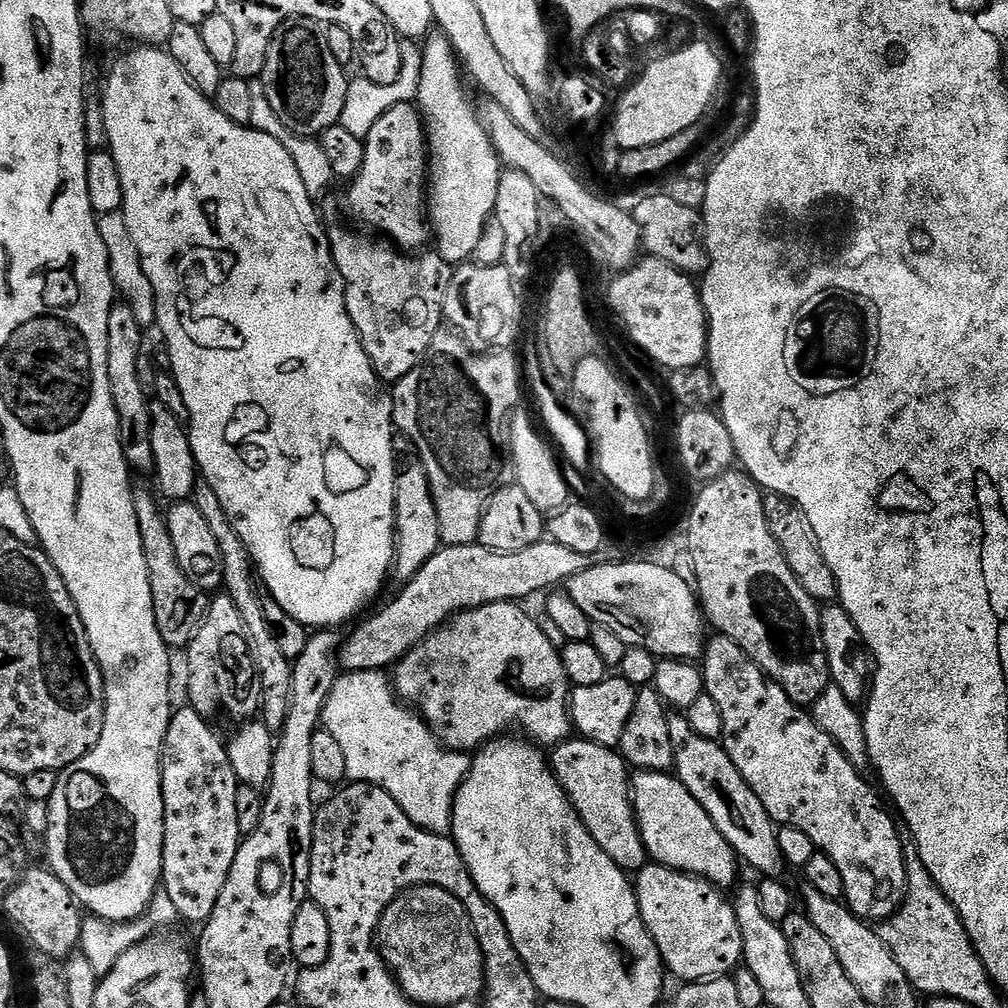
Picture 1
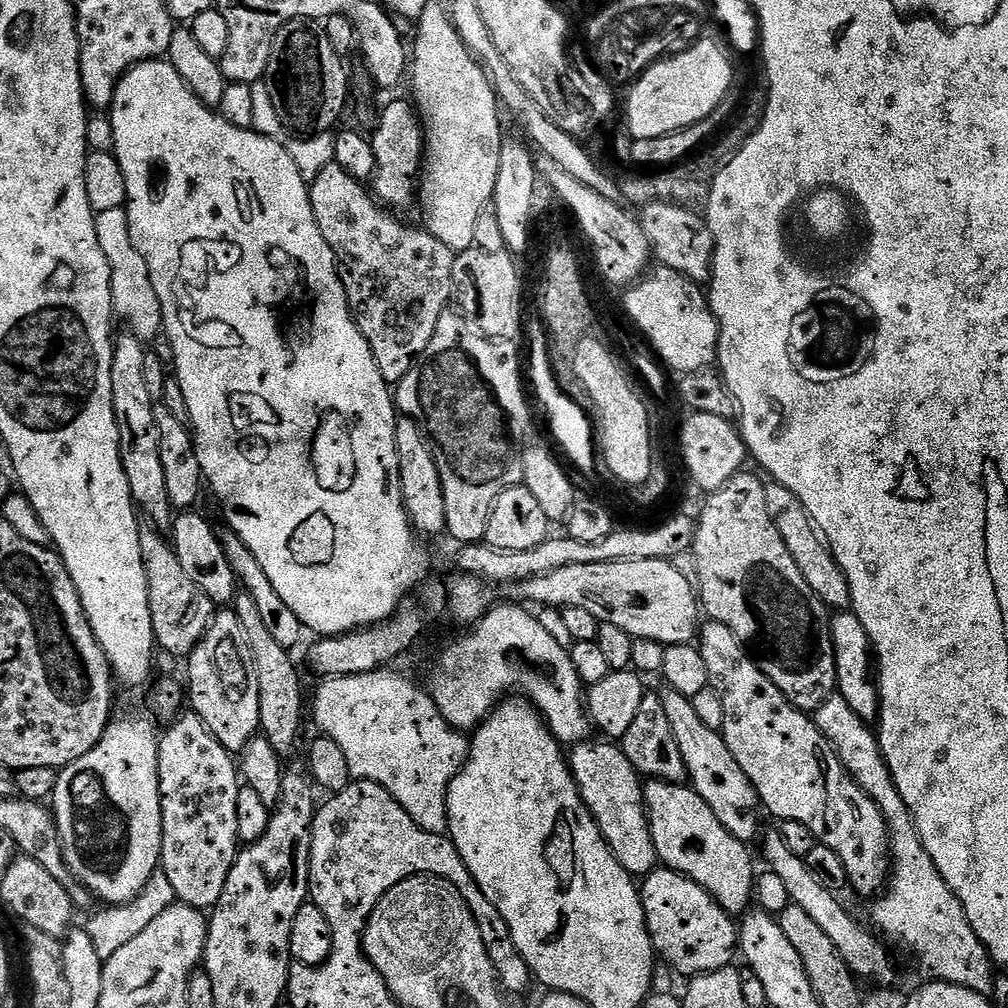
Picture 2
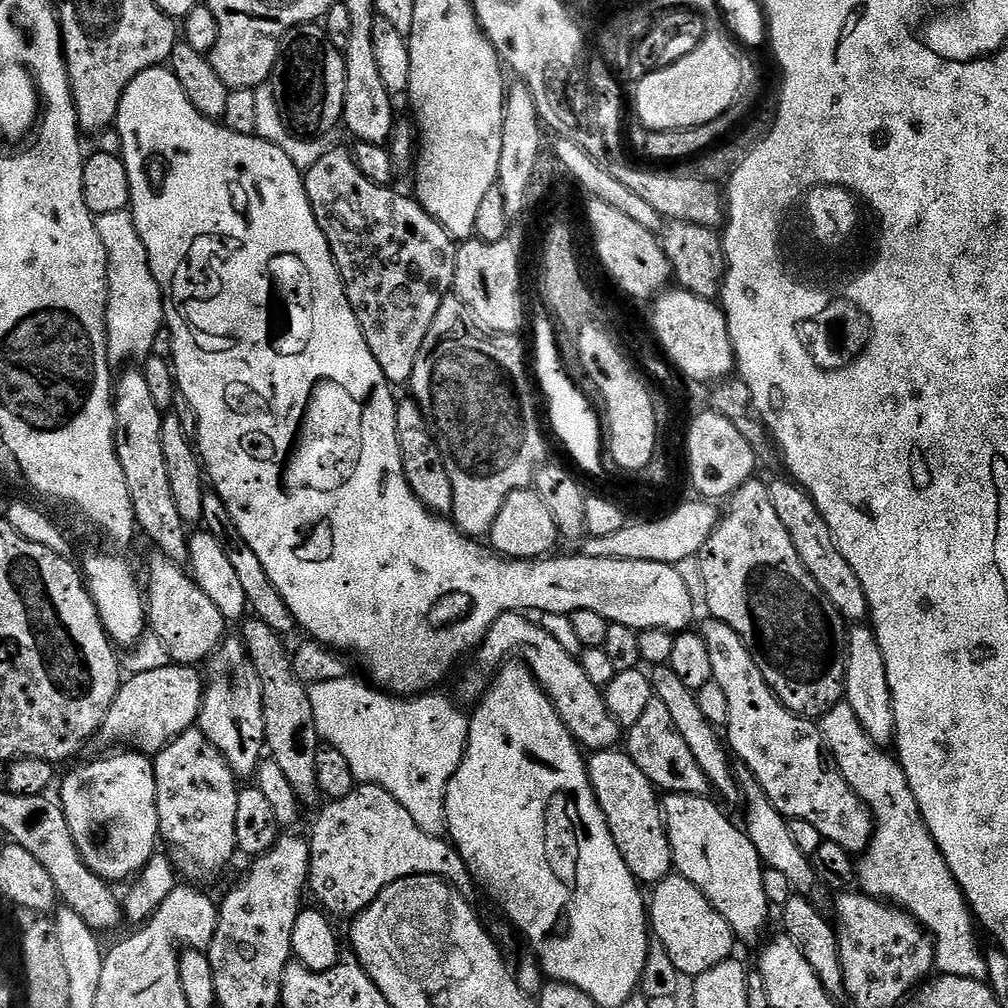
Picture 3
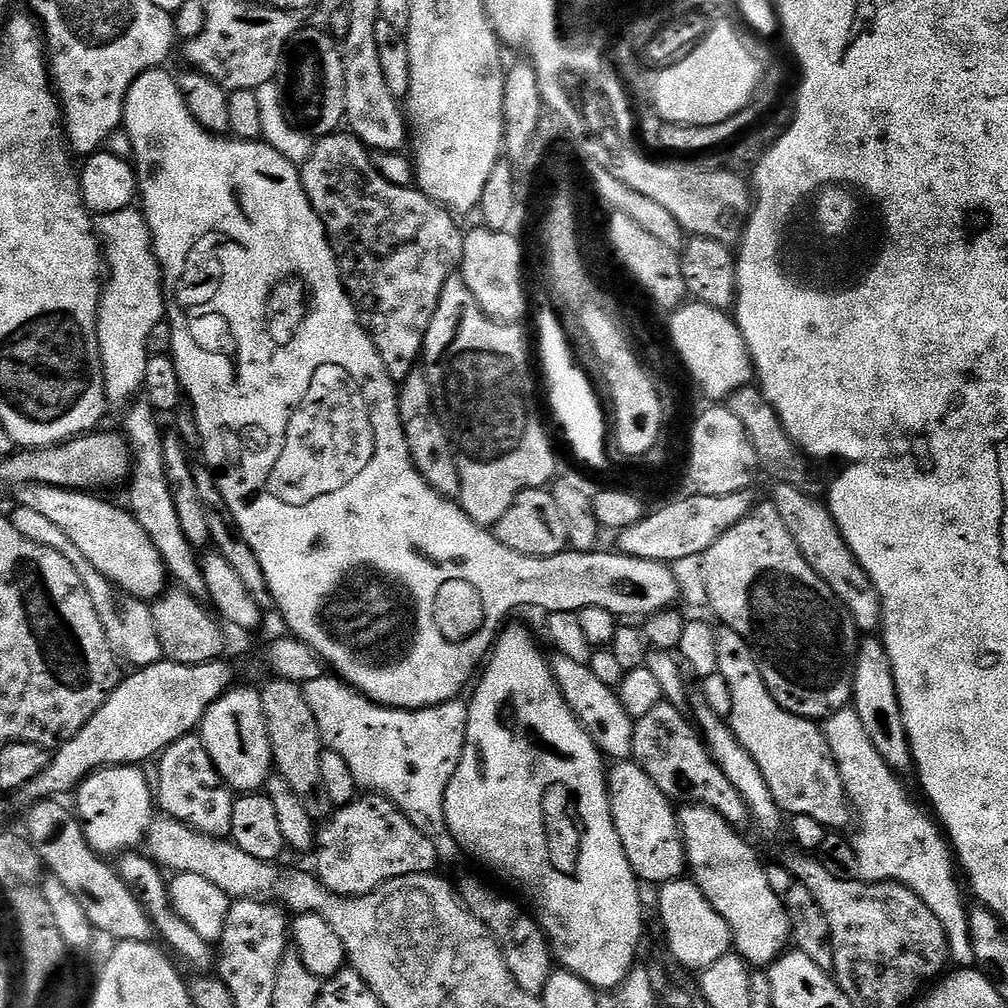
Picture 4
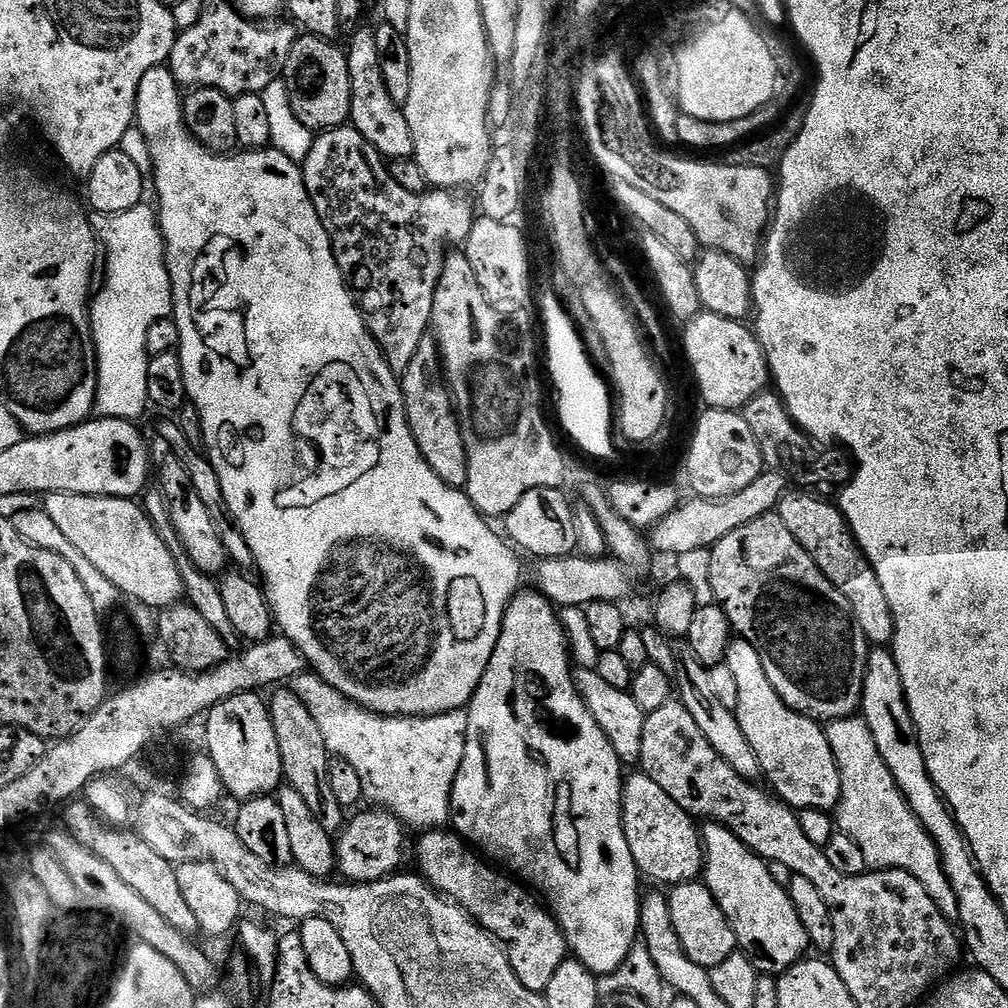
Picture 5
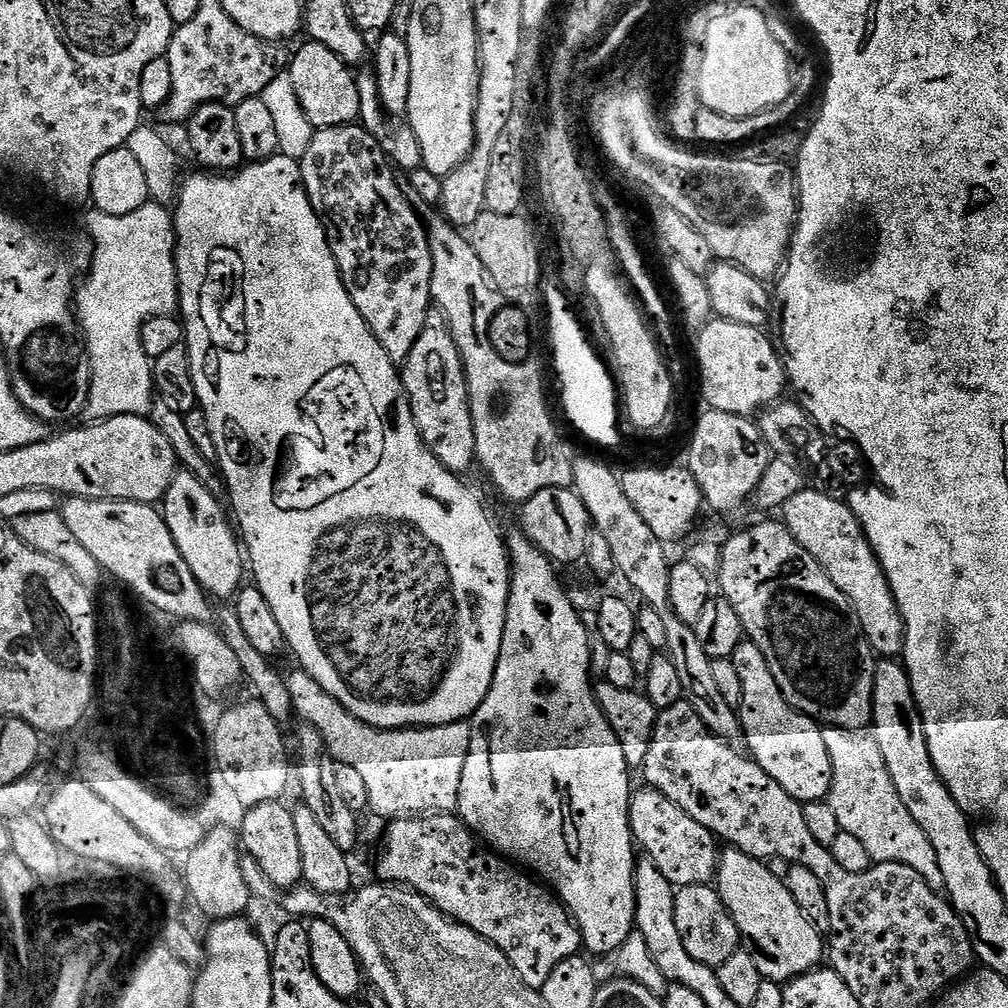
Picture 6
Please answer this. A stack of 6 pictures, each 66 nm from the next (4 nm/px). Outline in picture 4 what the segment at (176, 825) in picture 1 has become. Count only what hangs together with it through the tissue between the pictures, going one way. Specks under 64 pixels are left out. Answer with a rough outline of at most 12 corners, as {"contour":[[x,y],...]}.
{"contour":[[199,735],[158,757],[154,800],[206,836],[231,833],[234,793]]}

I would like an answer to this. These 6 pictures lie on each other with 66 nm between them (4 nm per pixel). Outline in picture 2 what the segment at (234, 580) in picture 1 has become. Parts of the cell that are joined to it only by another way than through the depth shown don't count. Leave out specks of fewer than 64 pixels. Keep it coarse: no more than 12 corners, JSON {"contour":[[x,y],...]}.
{"contour":[[254,598],[234,611],[258,674],[260,732],[282,758],[296,748],[306,696],[289,649]]}

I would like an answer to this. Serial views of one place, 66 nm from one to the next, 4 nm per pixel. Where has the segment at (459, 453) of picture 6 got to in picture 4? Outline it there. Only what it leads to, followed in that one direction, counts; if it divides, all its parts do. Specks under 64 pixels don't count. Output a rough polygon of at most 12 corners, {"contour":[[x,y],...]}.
{"contour":[[428,380],[398,388],[412,461],[430,487],[460,495],[454,445]]}

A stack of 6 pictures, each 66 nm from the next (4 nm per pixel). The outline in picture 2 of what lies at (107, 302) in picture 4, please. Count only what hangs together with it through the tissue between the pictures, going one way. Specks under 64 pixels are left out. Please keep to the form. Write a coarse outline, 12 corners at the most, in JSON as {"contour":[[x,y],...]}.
{"contour":[[127,211],[96,213],[113,313],[151,342],[164,319]]}

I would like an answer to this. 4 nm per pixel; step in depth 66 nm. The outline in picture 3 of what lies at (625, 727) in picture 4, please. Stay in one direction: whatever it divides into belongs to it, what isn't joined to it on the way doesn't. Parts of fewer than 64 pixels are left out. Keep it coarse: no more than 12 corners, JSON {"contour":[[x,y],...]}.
{"contour":[[508,612],[461,682],[471,702],[511,657],[528,665],[581,749],[622,740],[603,691],[539,623]]}

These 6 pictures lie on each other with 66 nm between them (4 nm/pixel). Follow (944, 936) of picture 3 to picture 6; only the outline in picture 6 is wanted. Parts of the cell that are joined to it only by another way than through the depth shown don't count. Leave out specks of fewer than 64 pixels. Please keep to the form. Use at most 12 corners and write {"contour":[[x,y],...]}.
{"contour":[[825,727],[827,802],[873,862],[943,893],[938,854],[875,736]]}

